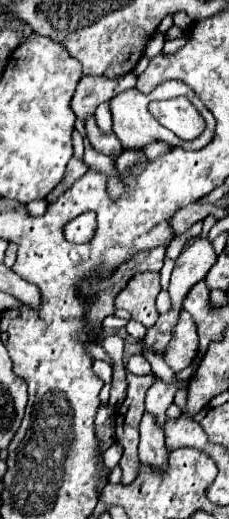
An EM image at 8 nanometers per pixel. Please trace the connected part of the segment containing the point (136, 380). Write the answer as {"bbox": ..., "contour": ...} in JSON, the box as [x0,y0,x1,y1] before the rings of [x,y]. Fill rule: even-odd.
{"bbox":[116,372,154,482],"contour":[[[128,372],[126,380],[126,398],[116,410],[116,440],[124,448],[120,460],[122,482],[130,482],[134,478],[134,472],[138,472],[138,424],[144,414],[144,394],[146,388],[150,388],[154,376],[136,376]]]}

